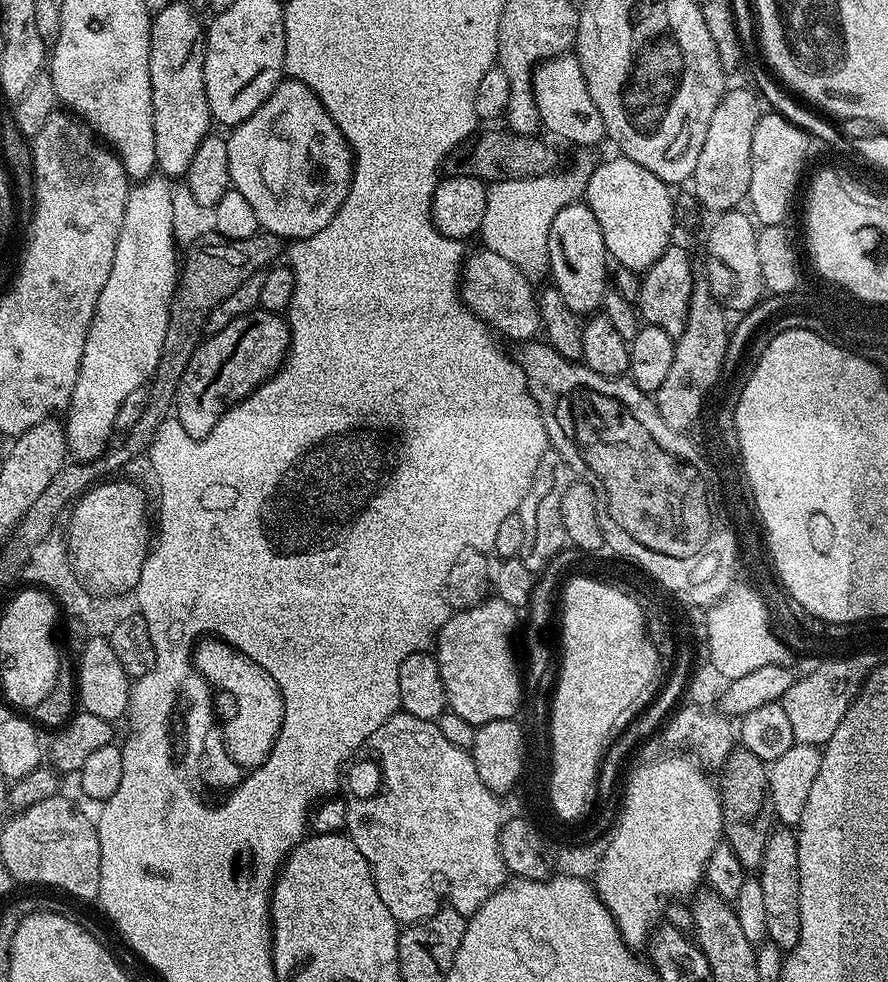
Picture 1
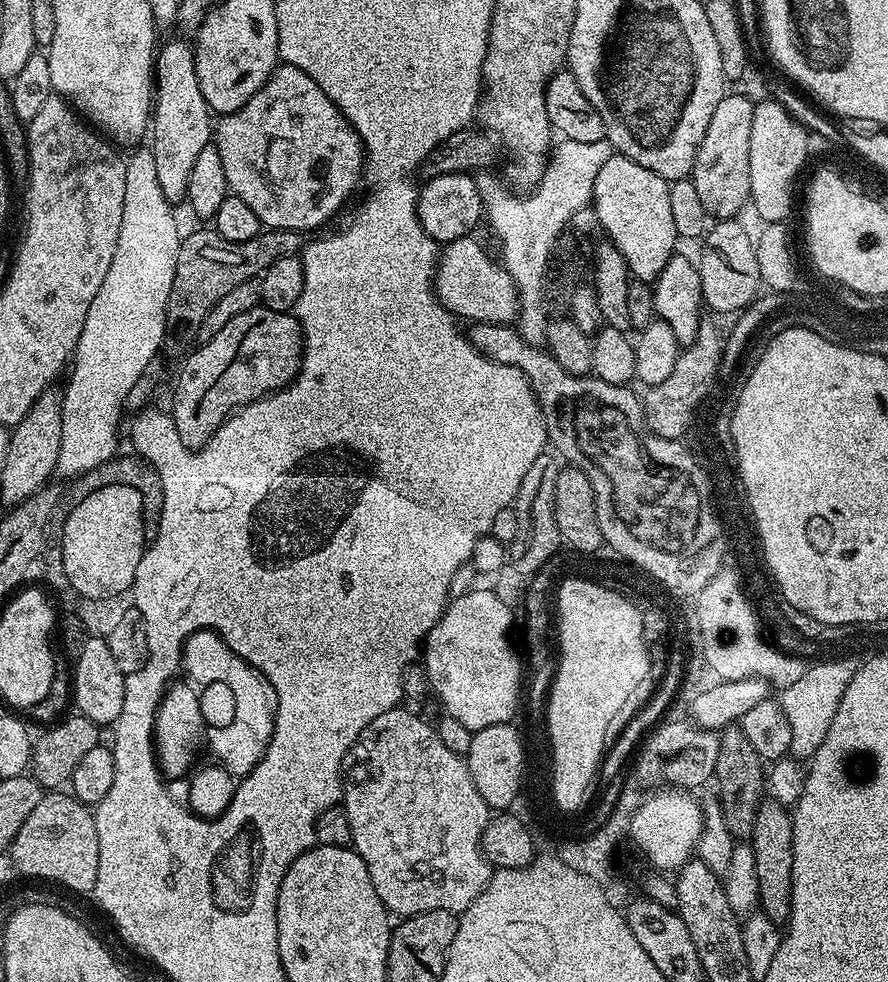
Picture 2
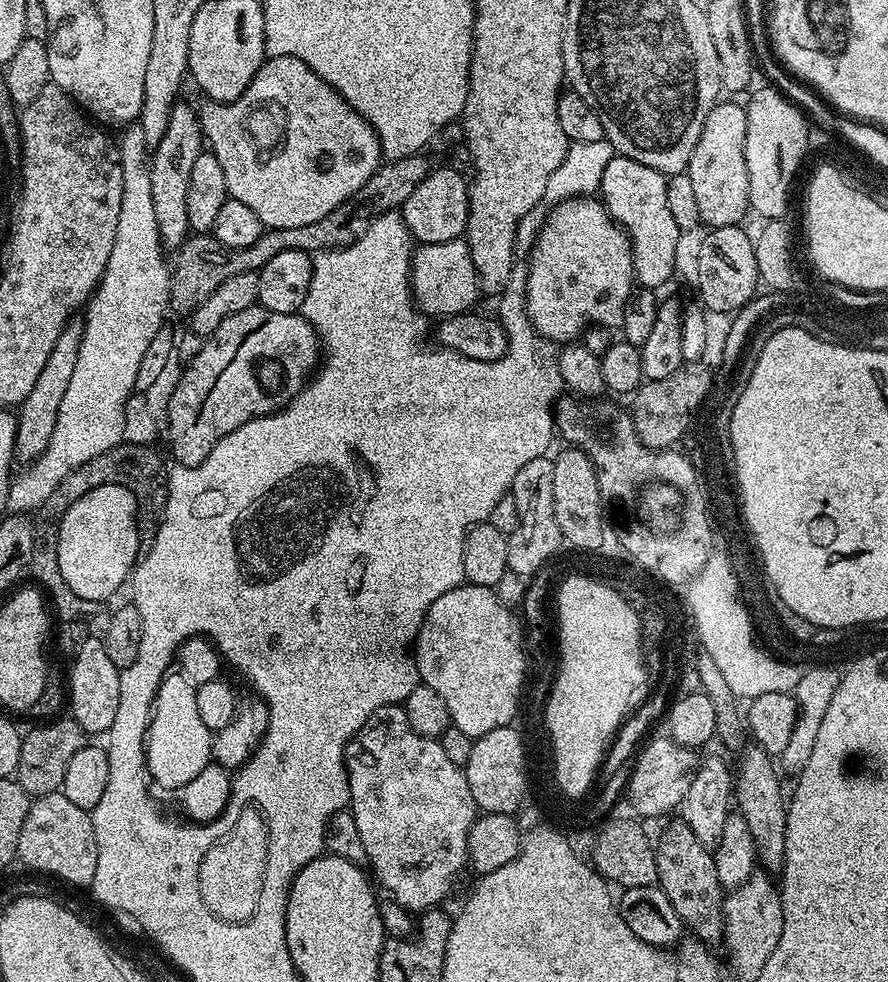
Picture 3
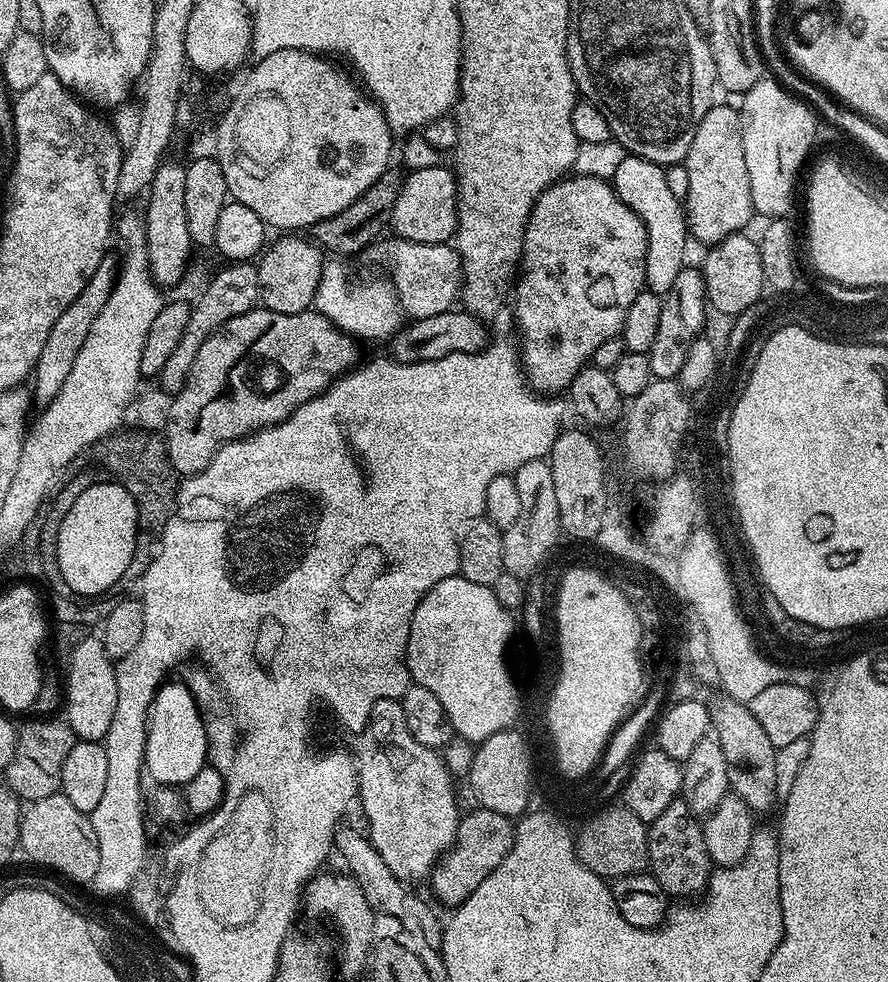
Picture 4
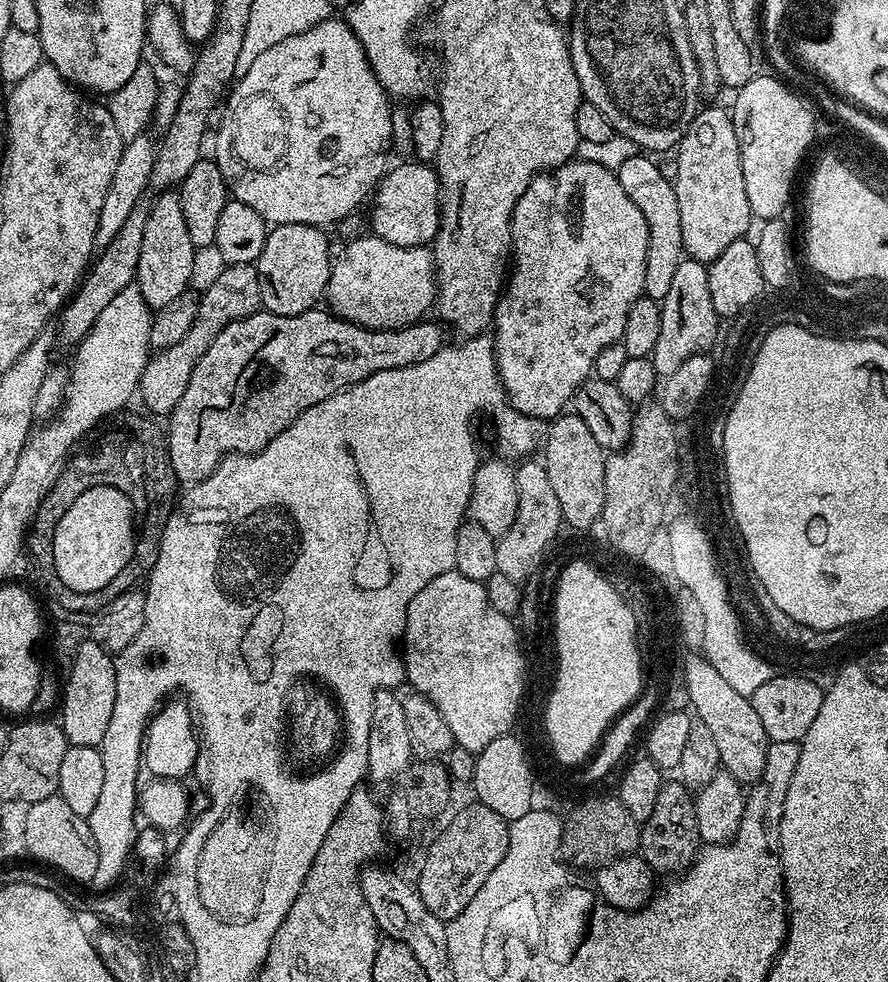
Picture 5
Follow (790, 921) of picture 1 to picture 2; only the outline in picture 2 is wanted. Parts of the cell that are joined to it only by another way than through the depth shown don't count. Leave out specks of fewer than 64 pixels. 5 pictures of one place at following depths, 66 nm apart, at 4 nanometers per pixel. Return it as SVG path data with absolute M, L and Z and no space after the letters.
M765 799L754 818L750 843L754 850L754 870L758 870L759 907L775 924L783 925L790 914L794 878L794 826L791 811L774 799Z

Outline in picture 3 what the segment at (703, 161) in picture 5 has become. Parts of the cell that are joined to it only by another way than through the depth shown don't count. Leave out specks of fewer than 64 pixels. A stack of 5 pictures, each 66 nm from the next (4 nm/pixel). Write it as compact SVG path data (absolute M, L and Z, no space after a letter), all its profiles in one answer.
M718 102L710 110L710 114L702 126L702 134L694 146L694 154L690 158L686 169L688 184L692 187L692 200L696 203L696 212L700 215L701 222L708 224L704 226L709 229L730 226L731 224L739 225L741 223L740 219L746 214L749 215L750 212L748 202L750 178L746 170L746 154L744 153L744 147L746 146L746 114L748 110L743 103L724 103Z

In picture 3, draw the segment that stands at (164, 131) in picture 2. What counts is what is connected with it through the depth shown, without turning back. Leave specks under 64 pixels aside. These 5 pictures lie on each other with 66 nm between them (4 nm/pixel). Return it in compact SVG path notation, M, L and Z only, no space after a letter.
M178 102L172 107L169 125L162 134L162 142L150 156L148 173L150 190L154 197L154 214L158 217L158 234L165 249L179 249L190 236L186 214L186 193L190 191L190 166L205 151L206 137L201 121L196 121L196 112L190 105Z

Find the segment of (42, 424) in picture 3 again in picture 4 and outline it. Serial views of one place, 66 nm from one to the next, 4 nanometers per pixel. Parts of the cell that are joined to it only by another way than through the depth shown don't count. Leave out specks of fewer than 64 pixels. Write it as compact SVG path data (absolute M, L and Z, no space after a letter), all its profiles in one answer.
M105 254L102 262L98 262L98 270L90 274L90 282L82 286L82 294L78 294L78 298L74 298L74 302L70 302L70 306L62 310L58 322L50 326L50 335L42 345L42 354L38 354L36 369L30 377L30 395L37 405L47 406L54 402L54 398L58 398L58 390L62 390L62 385L66 383L74 361L78 359L82 345L86 342L86 334L90 334L90 326L94 326L94 318L98 318L102 306L106 306L106 301L114 290L117 275L117 257L115 260L112 254Z

